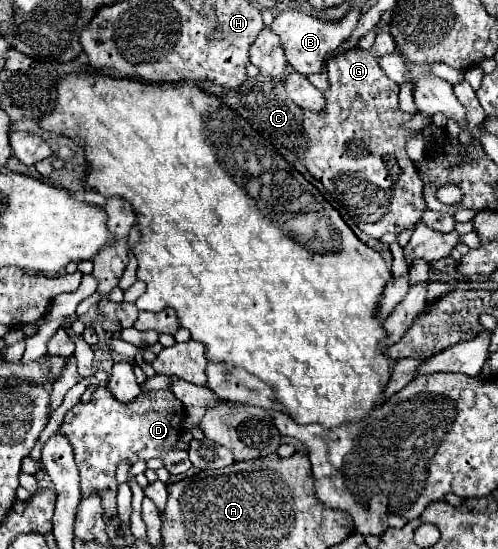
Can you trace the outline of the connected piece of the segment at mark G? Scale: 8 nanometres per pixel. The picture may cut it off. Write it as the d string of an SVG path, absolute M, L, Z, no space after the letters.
M379 33L371 49L349 49L347 53L329 59L326 64L329 89L325 91L325 109L303 111L303 131L307 135L305 169L323 183L331 197L335 197L335 201L349 213L353 223L375 239L385 233L401 233L403 229L413 227L425 209L423 181L407 155L407 141L417 137L419 131L403 129L403 123L411 121L415 115L405 113L399 107L399 85L395 85L379 65L379 59L389 53L395 53L395 41L389 33Z

